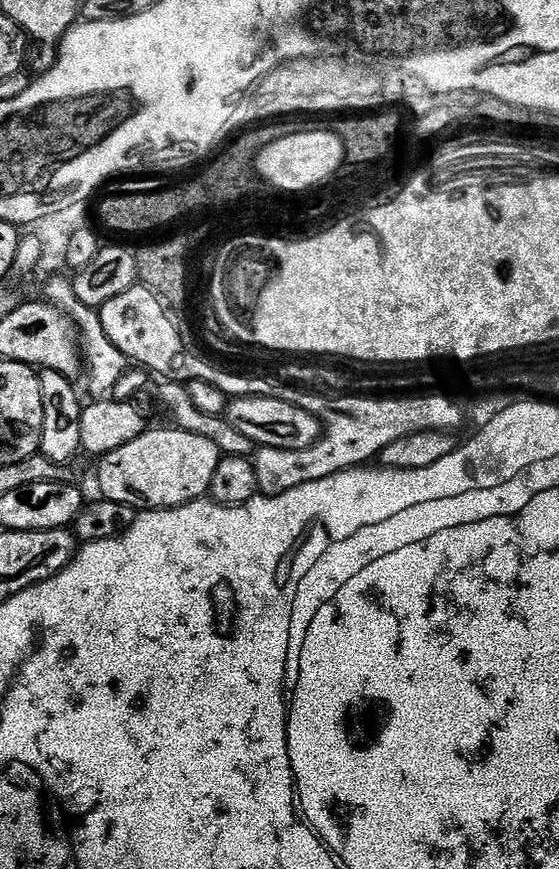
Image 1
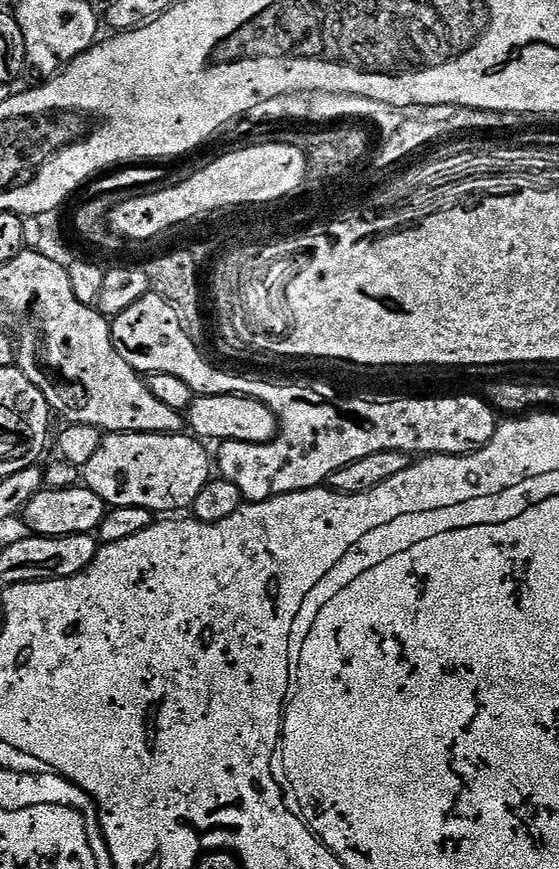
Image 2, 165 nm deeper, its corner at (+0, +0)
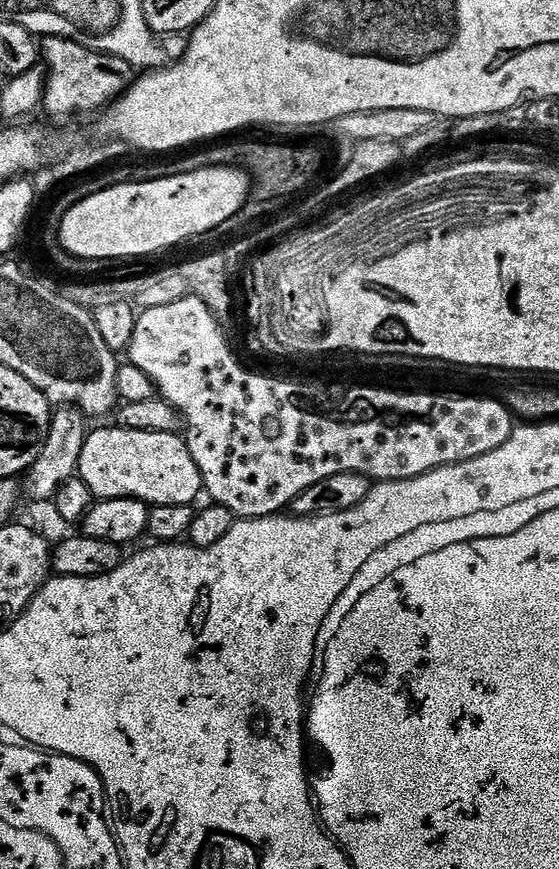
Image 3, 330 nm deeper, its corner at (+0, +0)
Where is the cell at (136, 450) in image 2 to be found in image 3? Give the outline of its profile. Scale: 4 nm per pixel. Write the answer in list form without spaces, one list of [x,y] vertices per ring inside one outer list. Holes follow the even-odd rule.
[[[109,426],[84,437],[78,479],[100,500],[130,498],[149,506],[195,505],[204,483],[188,449],[187,439],[176,432],[143,432]]]

